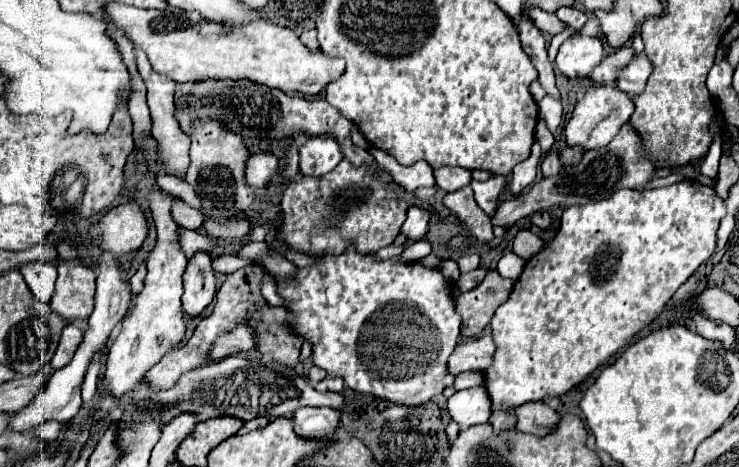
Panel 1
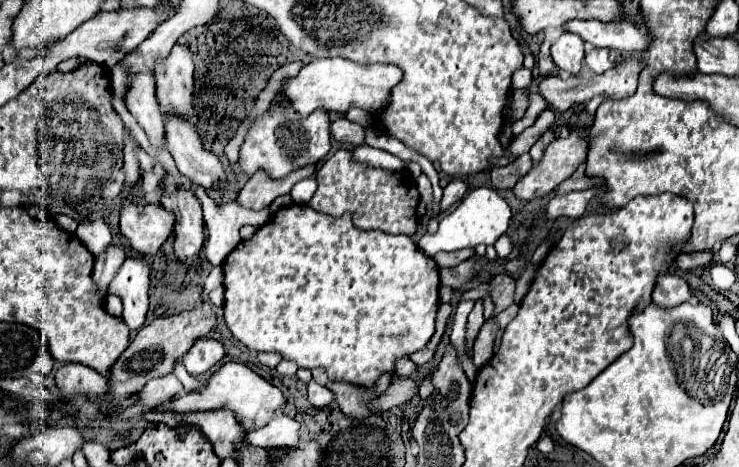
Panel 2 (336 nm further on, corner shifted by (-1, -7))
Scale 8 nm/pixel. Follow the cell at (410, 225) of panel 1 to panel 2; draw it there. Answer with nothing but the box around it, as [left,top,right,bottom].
[440,179,466,211]

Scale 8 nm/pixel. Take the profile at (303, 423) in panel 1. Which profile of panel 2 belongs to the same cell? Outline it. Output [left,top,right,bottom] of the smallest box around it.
[248,415,300,447]

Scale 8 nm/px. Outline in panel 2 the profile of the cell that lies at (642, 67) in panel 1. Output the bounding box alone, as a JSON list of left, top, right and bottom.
[584,49,614,73]

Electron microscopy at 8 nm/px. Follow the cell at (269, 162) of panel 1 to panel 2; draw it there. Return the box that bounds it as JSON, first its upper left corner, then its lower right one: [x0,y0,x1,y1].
[166,117,228,189]

